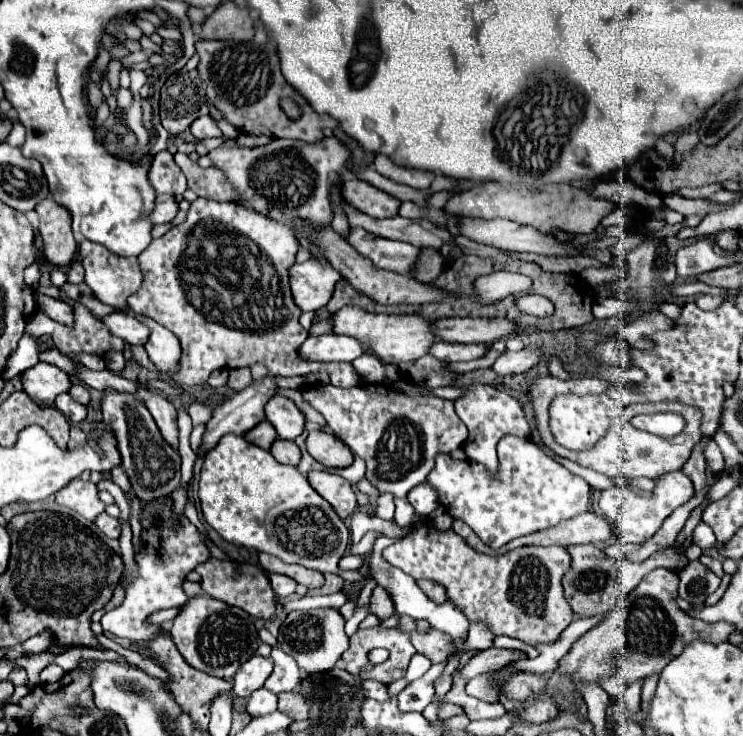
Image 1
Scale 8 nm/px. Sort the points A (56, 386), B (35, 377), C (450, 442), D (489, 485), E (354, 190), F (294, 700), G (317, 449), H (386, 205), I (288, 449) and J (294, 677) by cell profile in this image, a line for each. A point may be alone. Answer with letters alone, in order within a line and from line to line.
A B
C
D
E H
F
G
I
J

